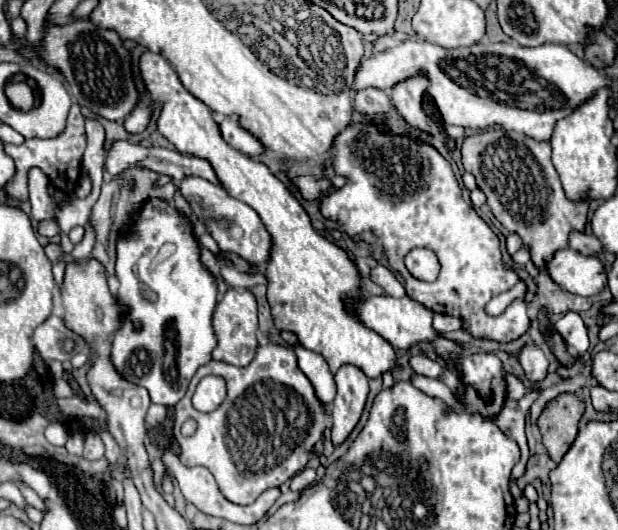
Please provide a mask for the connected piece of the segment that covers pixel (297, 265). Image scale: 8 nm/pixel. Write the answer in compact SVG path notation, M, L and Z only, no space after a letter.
M144 52L142 60L140 60L140 70L142 70L142 78L146 82L146 88L150 92L150 100L162 104L162 110L160 110L160 116L158 116L158 122L156 122L158 130L180 152L190 152L194 156L200 156L200 158L208 160L214 166L214 170L218 174L218 180L228 190L228 194L232 194L234 198L238 198L238 200L246 202L250 208L254 208L258 212L258 216L262 218L262 222L266 224L268 232L272 234L274 246L272 246L272 254L270 254L266 276L268 276L268 302L272 306L272 318L274 318L276 328L278 330L292 330L292 332L296 332L300 344L306 350L322 354L326 358L326 362L328 362L328 366L330 366L332 372L338 372L338 368L344 366L344 364L358 366L368 378L380 378L382 374L392 372L398 366L396 350L380 334L372 332L370 328L364 328L364 324L360 324L360 318L356 316L356 312L352 312L352 304L356 304L356 300L360 300L360 296L364 296L362 294L364 280L362 280L362 276L358 272L358 266L354 264L352 256L346 250L342 250L334 240L318 234L312 228L306 210L292 196L292 192L288 190L288 186L284 182L280 182L274 174L270 174L264 164L254 162L252 158L248 158L246 154L230 148L222 140L222 136L218 132L218 124L212 120L208 106L204 102L196 100L180 84L178 74L168 64L168 60L164 60L160 54Z

